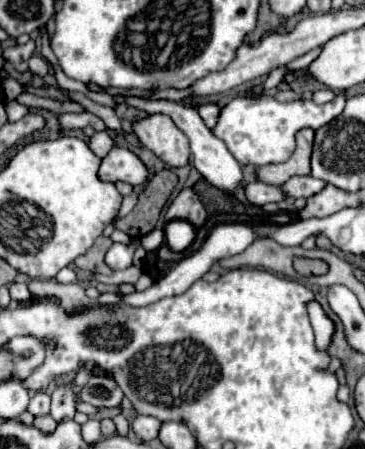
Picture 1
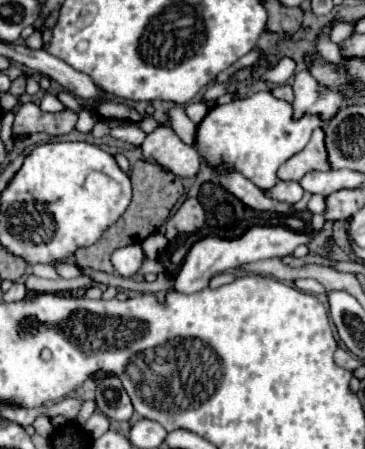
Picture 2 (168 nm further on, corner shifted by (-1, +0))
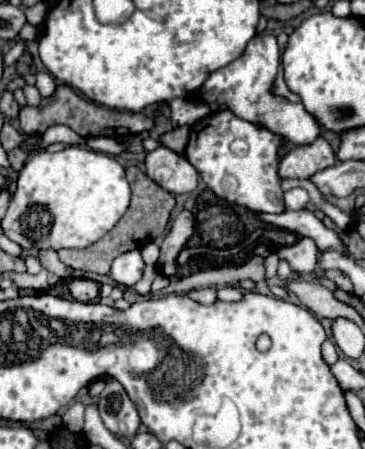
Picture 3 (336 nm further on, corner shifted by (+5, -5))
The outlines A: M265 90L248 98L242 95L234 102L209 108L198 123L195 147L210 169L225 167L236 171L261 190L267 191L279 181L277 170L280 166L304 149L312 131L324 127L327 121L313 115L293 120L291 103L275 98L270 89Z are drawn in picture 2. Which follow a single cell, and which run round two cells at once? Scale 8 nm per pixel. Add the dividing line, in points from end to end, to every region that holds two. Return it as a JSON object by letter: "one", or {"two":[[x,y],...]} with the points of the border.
{"A":"one"}

